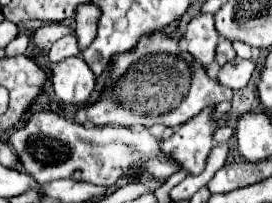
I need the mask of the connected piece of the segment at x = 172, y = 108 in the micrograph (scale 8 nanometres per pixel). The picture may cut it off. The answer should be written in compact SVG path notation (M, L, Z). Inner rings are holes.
M153 31L141 37L133 49L113 57L111 71L99 99L87 107L79 107L73 113L73 121L123 127L149 127L155 123L177 127L195 117L207 105L217 105L231 97L231 89L217 85L217 79L211 79L199 61L195 65L193 59L189 61L179 55L179 43L175 37L167 35L165 31ZM119 107L123 115L119 113Z

